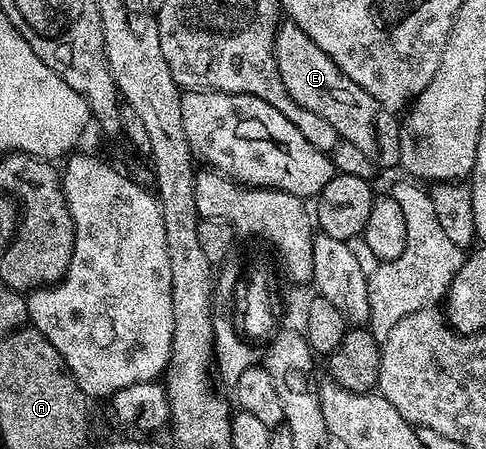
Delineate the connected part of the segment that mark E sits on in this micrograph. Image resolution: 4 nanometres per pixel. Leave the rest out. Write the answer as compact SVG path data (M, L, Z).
M289 21L279 22L278 32L274 38L274 60L280 73L280 81L284 81L284 89L288 89L288 97L292 97L296 105L304 105L308 113L316 113L316 117L324 117L324 121L328 121L328 125L336 129L339 140L352 141L352 145L358 146L368 156L368 161L374 163L375 168L399 166L399 116L395 112L384 109L384 105L380 105L380 101L376 101L372 93L360 89L360 85L356 85L356 81L352 81L352 77L348 77L348 73L344 73L340 65L336 65L336 61L332 61L332 57L328 57L328 53L324 53L320 45L316 45L316 41L312 41L312 37L308 37L308 33L300 29L300 25Z

